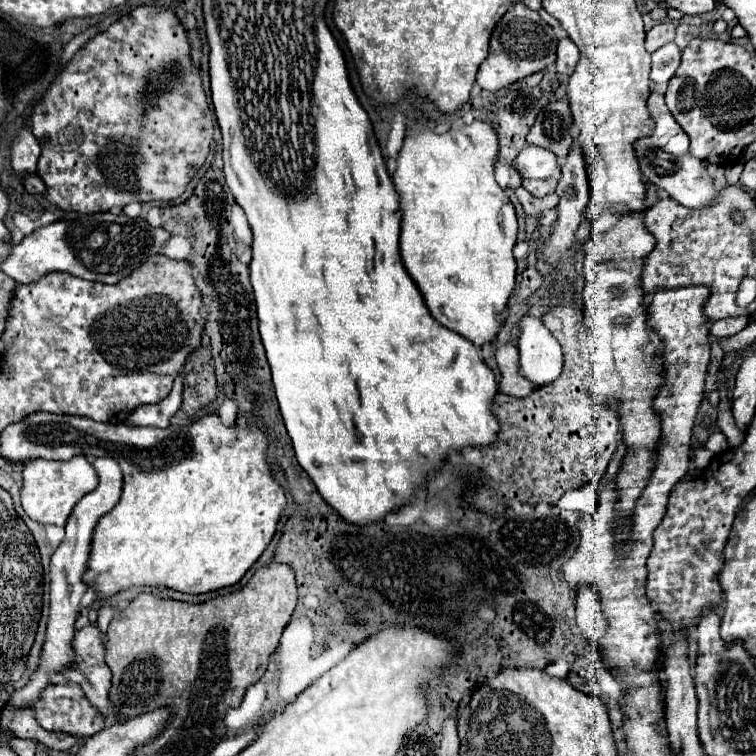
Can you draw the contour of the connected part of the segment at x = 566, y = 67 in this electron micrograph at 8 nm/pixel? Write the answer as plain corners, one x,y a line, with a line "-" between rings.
561,38
557,44
557,72
573,74
579,62
579,50
571,38

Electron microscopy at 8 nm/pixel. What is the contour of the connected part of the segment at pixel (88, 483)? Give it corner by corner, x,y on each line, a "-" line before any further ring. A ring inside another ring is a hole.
73,456
67,462
51,462
51,460
31,460
23,468
23,488
21,488
21,504
23,510
41,524
65,526
75,504
89,492
93,492
99,484
99,476
95,468
89,464
85,456

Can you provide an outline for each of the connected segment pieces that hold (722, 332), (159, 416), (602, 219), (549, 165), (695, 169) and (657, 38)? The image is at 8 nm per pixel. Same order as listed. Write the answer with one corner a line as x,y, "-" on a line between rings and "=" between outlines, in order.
723,318
723,320
715,320
711,324
709,334
713,338
729,338
735,336
737,332
741,332
747,326
747,318
=
183,372
175,378
173,388
169,392
169,396
157,404
145,404
141,408
137,408
127,422
131,422
133,426
153,426
153,428
167,428
169,426
169,418
179,410
181,406
181,390
183,390
=
605,211
599,218
594,221
594,228
601,233
604,233
611,229
620,218
618,214
611,214
609,211
=
527,144
513,166
519,170
521,178
549,178
559,170
559,158
551,150
=
651,92
647,98
647,110
655,124
653,132
649,136
641,136
635,142
635,154
637,154
637,162
639,162
643,176
651,184
663,188
671,198
675,198
679,204
683,204
687,208
707,206
717,196
719,190
713,186
713,182
705,170
705,162
691,156
689,138
687,138
685,130
681,130
681,126
677,126
677,120
673,118
673,114
669,114
663,94
=
657,22
657,24
647,32
647,38
645,38
647,52
653,52
653,50
661,48
663,44
671,42
673,38
675,38
675,24
673,24
673,22

